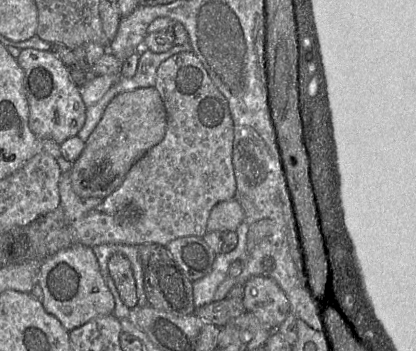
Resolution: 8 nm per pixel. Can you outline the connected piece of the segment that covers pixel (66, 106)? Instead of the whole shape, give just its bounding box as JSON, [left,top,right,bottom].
[17,48,87,144]

